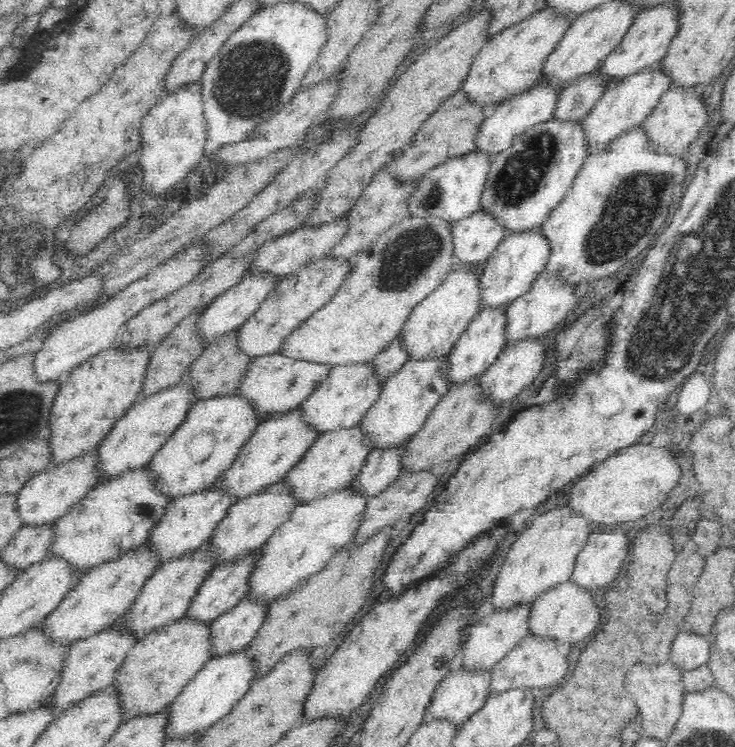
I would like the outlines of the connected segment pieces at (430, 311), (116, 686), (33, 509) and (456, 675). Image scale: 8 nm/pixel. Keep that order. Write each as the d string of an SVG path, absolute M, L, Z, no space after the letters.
M463 265L456 266L422 302L414 305L398 337L407 360L413 363L435 362L450 354L451 348L481 309L478 277L478 271L472 272Z
M180 618L137 639L129 648L126 656L123 656L119 667L114 671L111 688L115 690L115 696L119 700L119 714L124 721L134 719L136 716L152 716L165 710L165 708L178 696L179 692L190 682L194 675L202 670L202 667L210 660L207 650L211 647L207 638L209 637L209 624L185 620Z
M90 452L58 466L49 465L21 484L14 495L15 512L19 515L22 526L53 524L57 518L64 516L81 498L84 498L98 484L95 476L97 463L95 456L96 453Z
M455 666L435 688L432 700L427 706L428 714L456 727L465 723L471 714L482 708L490 694L490 673L490 669L466 672L463 668Z

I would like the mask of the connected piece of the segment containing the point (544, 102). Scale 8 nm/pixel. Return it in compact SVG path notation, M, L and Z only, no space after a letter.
M542 77L539 83L530 90L526 90L518 96L512 96L510 99L503 100L500 105L494 106L484 114L484 118L475 132L474 151L479 154L490 154L493 157L508 150L514 144L514 140L524 134L527 128L550 121L556 110L556 99L559 92L558 88L545 86L545 78Z

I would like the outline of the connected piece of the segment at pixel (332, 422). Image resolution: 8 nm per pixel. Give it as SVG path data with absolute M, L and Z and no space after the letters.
M356 364L342 367L332 367L328 377L319 382L299 406L299 414L306 428L311 428L315 434L336 432L344 428L354 428L364 416L367 408L378 398L382 382L379 382L372 371L371 364Z

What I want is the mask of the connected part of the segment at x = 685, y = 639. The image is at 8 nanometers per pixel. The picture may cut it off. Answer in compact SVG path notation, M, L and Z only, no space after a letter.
M680 630L680 634L676 634L672 642L670 660L683 671L706 666L711 647L710 640L711 638L705 635Z

